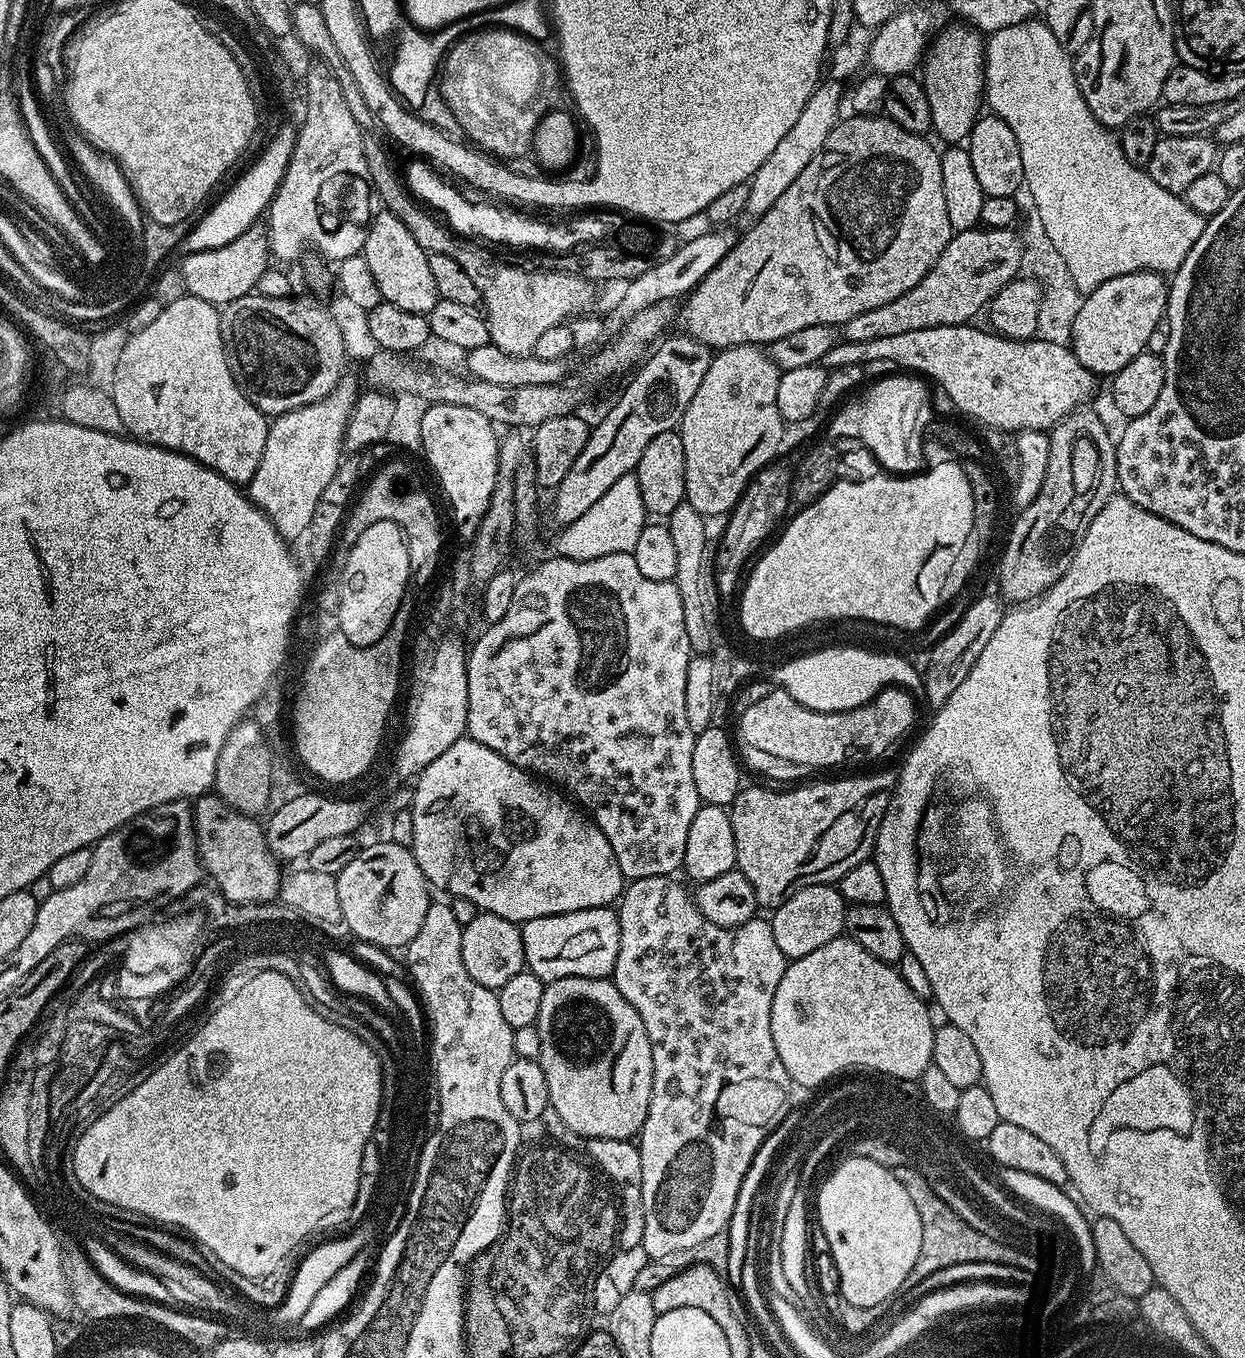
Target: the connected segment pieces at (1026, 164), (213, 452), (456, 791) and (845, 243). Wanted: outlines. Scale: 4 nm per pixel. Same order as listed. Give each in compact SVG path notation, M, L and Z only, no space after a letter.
M1036 18L1028 19L1024 24L1009 26L987 37L984 46L984 95L987 107L992 107L989 108L991 115L1002 118L1002 122L1006 122L1006 126L1010 126L1010 130L1014 130L1014 138L1018 138L1018 150L1022 150L1022 170L1024 171L1026 192L1032 195L1031 207L1038 217L1042 218L1043 229L1046 230L1047 237L1054 242L1055 249L1062 254L1069 275L1080 292L1083 294L1093 292L1102 282L1110 282L1110 278L1118 278L1122 274L1145 270L1171 274L1180 269L1186 254L1190 254L1194 242L1198 242L1198 238L1202 234L1206 223L1205 217L1198 215L1184 200L1183 195L1170 190L1162 190L1162 186L1158 186L1158 182L1154 182L1154 178L1150 178L1147 170L1134 166L1130 162L1130 158L1126 158L1126 154L1122 154L1119 139L1107 126L1098 122L1098 118L1094 118L1094 114L1090 114L1090 106L1086 106L1086 102L1078 90L1073 57L1065 48L1058 46L1058 38L1054 38L1054 34L1050 34L1047 24Z
M186 295L179 298L173 304L165 304L160 309L158 318L147 331L139 333L135 340L130 341L128 350L119 349L116 360L116 373L112 376L110 391L114 398L114 406L118 406L118 414L122 414L122 422L125 429L135 439L143 440L146 444L153 444L159 448L169 448L180 452L184 456L194 458L198 463L205 464L207 468L213 468L218 474L222 474L230 483L237 486L247 486L254 478L254 470L258 470L258 462L262 462L262 450L266 450L266 434L270 423L269 417L259 412L246 398L246 394L238 386L238 382L232 377L232 371L228 365L228 355L224 352L222 342L222 330L220 329L220 313L217 305L206 302L197 296Z
M461 738L458 742L454 742L454 746L450 746L450 750L438 754L438 758L434 758L434 762L430 762L430 766L424 768L423 775L432 776L432 780L422 781L420 789L417 787L412 793L410 811L414 818L414 842L410 851L433 889L441 888L442 891L449 892L449 897L452 898L470 898L470 902L474 902L479 911L489 912L498 918L506 918L517 926L523 926L526 921L534 918L570 914L591 908L606 908L619 901L626 887L626 881L618 866L618 858L614 858L614 850L610 850L606 834L575 803L570 802L563 791L549 786L533 773L506 762L506 758L502 758L502 754L494 754L490 746L482 746L482 742L474 742L467 738Z
M855 114L841 119L840 123L830 130L830 138L826 138L826 146L814 154L813 160L794 178L794 183L786 189L786 194L766 210L766 214L755 217L748 228L748 233L741 235L736 245L702 278L698 287L692 289L683 301L684 309L679 309L678 320L684 323L683 331L694 337L698 342L707 344L713 350L721 348L733 348L739 344L755 344L767 346L778 338L786 338L786 334L794 334L794 330L802 330L805 326L818 326L830 324L843 326L848 320L863 314L868 310L874 310L874 306L886 306L886 302L894 302L906 290L918 286L922 278L934 266L936 259L946 250L946 246L952 241L954 235L950 226L950 217L946 214L946 198L942 195L942 166L940 165L940 152L932 149L927 144L925 137L896 125L886 115L857 116Z

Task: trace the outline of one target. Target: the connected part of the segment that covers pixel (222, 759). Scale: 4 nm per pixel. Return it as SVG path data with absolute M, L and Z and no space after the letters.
M245 718L226 738L222 754L218 754L214 769L214 792L221 800L243 816L259 817L259 812L267 813L272 804L272 769L274 751L262 730L252 718Z

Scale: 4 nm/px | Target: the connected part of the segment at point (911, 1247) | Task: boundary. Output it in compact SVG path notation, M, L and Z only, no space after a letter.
M844 1158L844 1161L829 1174L824 1180L824 1185L820 1188L820 1193L816 1196L816 1212L820 1215L820 1228L824 1231L824 1240L828 1243L827 1251L831 1253L837 1274L840 1276L839 1295L844 1296L845 1305L853 1308L870 1308L879 1304L887 1305L889 1299L900 1287L908 1284L910 1270L914 1270L914 1262L918 1262L918 1254L922 1250L922 1223L914 1208L914 1202L906 1195L906 1189L902 1183L894 1178L891 1168L883 1168L878 1162L873 1160Z

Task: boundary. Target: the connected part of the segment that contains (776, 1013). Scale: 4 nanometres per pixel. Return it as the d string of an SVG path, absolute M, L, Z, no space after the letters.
M841 934L826 942L826 946L818 946L818 950L789 963L774 994L770 1030L774 1046L778 1046L778 1058L782 1058L782 1066L786 1066L793 1085L816 1088L847 1068L873 1068L888 1078L919 1081L932 1062L937 1029L928 1007L906 986L893 965L874 958L858 942Z

